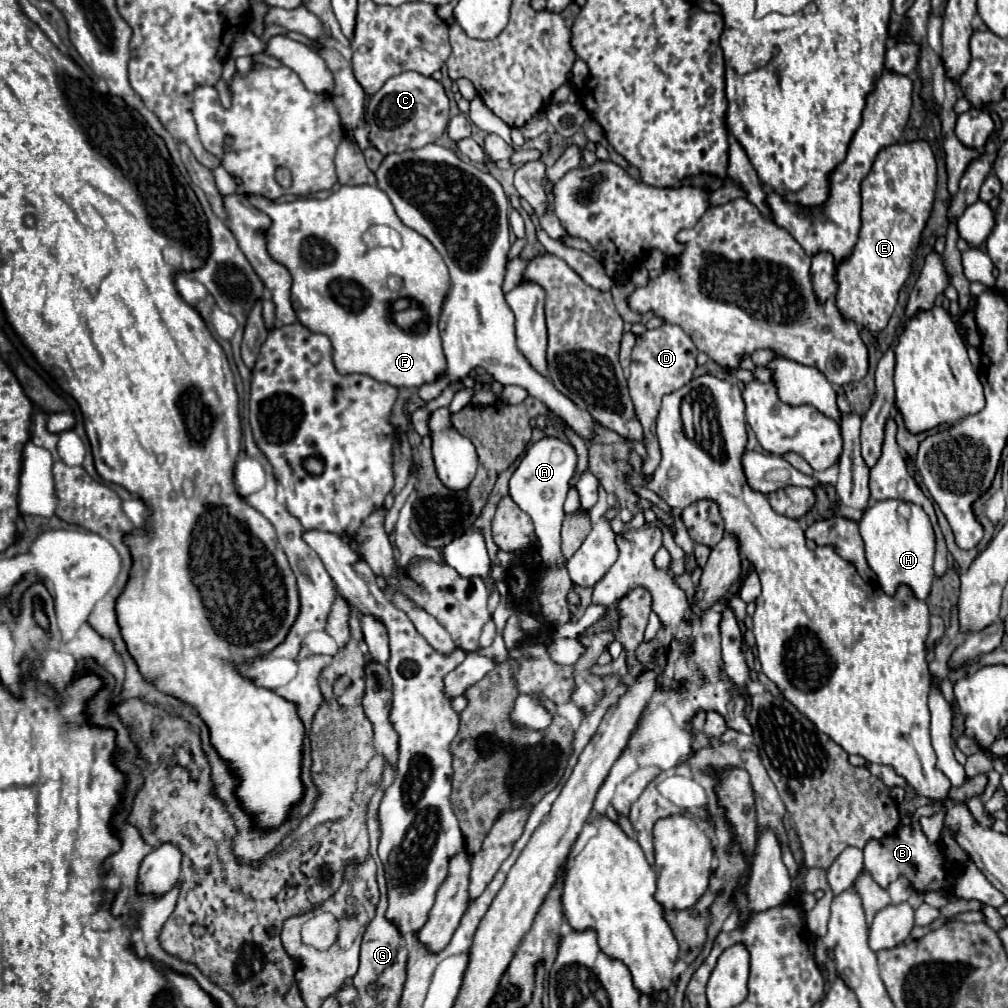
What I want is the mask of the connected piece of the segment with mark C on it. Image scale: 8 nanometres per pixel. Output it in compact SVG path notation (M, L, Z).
M404 71L388 79L368 101L366 121L370 125L370 143L384 155L436 143L446 131L448 113L450 103L440 81L416 71Z

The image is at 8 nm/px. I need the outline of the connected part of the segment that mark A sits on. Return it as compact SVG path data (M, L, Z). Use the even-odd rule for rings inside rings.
M546 435L526 449L524 457L520 459L510 479L510 497L522 511L526 511L532 517L534 531L538 537L538 551L548 567L566 565L564 555L560 553L560 527L566 517L562 505L570 487L570 479L576 473L576 465L578 465L578 455L574 447L566 441L560 441L558 437Z

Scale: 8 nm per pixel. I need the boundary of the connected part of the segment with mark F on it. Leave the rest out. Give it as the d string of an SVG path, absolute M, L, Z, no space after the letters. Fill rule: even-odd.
M372 185L339 187L338 190L299 196L292 203L266 201L262 211L272 219L272 227L266 233L268 253L278 263L286 265L292 275L292 307L298 321L310 331L330 337L334 347L334 365L342 375L364 373L380 383L406 389L434 383L446 375L446 357L442 353L438 317L450 285L448 269L432 243L398 219L388 195L382 189ZM372 223L396 229L402 237L402 251L384 247L384 259L366 257L368 247L362 241L362 233ZM310 237L336 243L336 261L332 265L314 267L304 257L302 245ZM332 279L354 279L360 283L372 295L368 305L360 311L350 311L338 305L328 291ZM400 297L418 303L422 319L428 321L426 331L404 331L392 321L390 307Z

